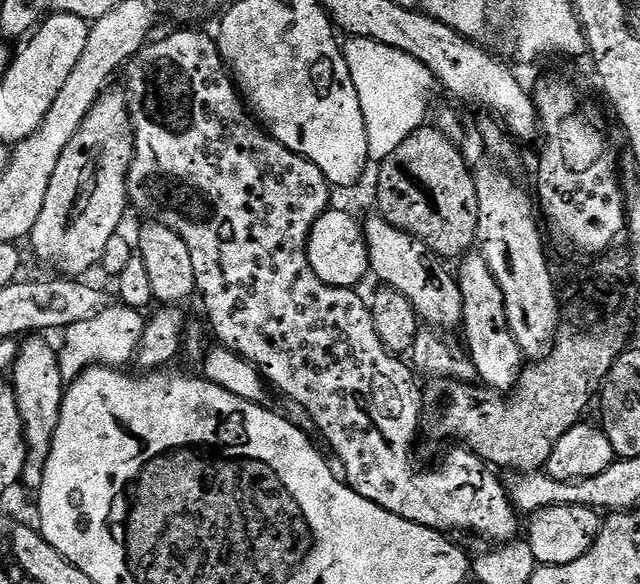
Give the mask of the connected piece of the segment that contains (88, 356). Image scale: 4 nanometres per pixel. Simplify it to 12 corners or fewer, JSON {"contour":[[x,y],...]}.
{"contour":[[110,304],[64,330],[61,374],[134,360],[146,318]]}

